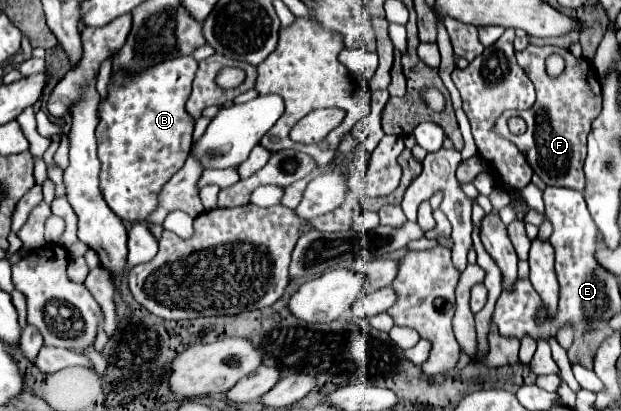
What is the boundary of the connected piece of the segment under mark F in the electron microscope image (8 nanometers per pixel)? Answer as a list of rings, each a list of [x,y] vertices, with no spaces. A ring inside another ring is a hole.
[[[528,45],[524,51],[516,53],[518,65],[526,71],[530,81],[536,89],[536,103],[532,109],[526,111],[504,111],[498,119],[494,129],[512,141],[532,165],[532,171],[546,183],[556,187],[568,187],[582,191],[584,189],[584,159],[586,159],[586,137],[590,133],[592,121],[600,115],[602,109],[602,93],[600,81],[594,65],[584,57],[574,57],[564,47],[554,45]],[[550,53],[560,53],[566,59],[566,69],[560,77],[548,77],[544,61]],[[518,115],[526,121],[528,131],[524,135],[512,135],[508,131],[506,121]]]

